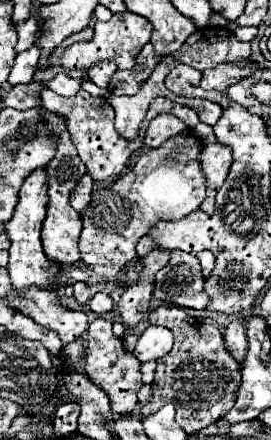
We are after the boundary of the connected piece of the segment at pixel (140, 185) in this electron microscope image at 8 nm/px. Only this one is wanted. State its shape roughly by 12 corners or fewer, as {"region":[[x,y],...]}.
{"region":[[193,134],[145,152],[81,214],[81,260],[117,280],[159,220],[205,200]]}

